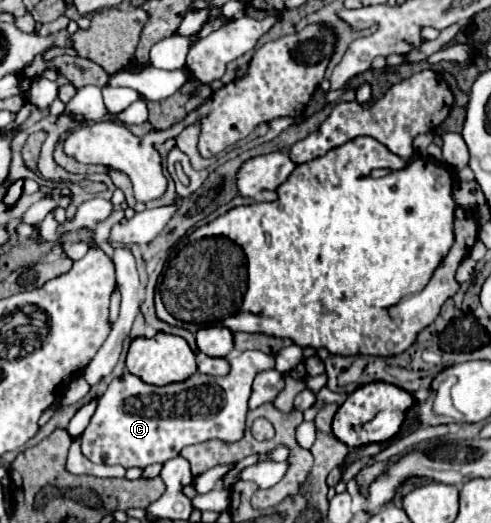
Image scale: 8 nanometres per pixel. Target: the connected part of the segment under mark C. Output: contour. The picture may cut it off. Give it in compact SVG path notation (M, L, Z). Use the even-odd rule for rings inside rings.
M243 351L229 361L231 369L223 377L193 373L187 381L155 387L139 377L125 373L115 377L101 395L99 405L81 435L83 455L93 463L121 465L125 469L145 469L153 463L167 463L177 457L183 447L219 439L237 443L245 435L245 417L249 411L251 385L257 373L275 367L275 357L263 351ZM173 413L201 413L197 417L181 417Z

